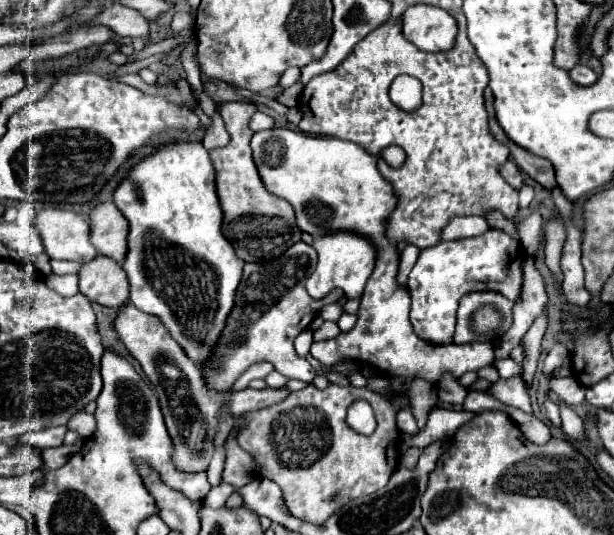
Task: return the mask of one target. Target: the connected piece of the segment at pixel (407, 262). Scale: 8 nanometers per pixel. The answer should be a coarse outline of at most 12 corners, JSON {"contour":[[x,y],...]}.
{"contour":[[416,246],[400,254],[396,282],[406,286],[406,276],[418,258]]}

